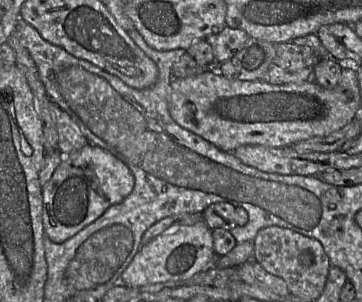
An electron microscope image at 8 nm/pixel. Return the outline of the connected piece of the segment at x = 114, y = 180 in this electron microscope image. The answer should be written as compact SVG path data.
M88 143L63 161L49 182L43 186L43 224L45 235L54 243L63 243L93 223L112 205L122 202L133 190L134 176L129 167L110 152Z

